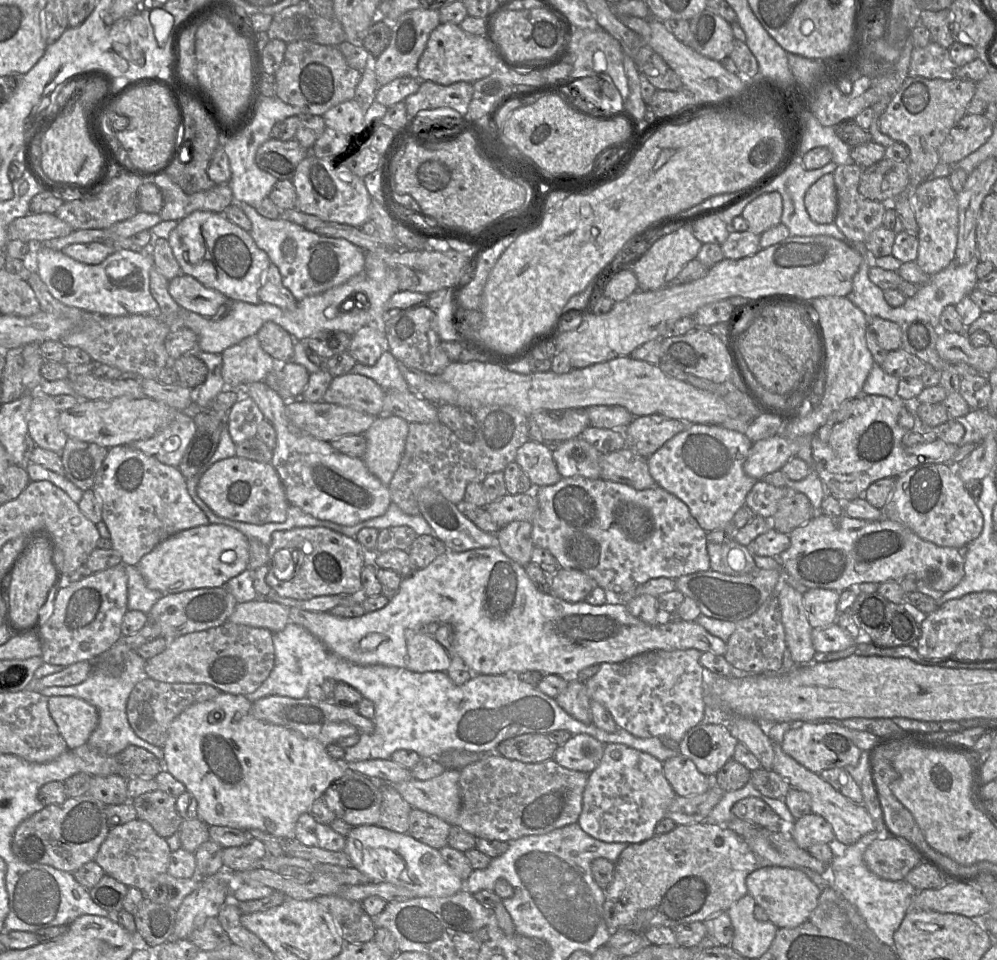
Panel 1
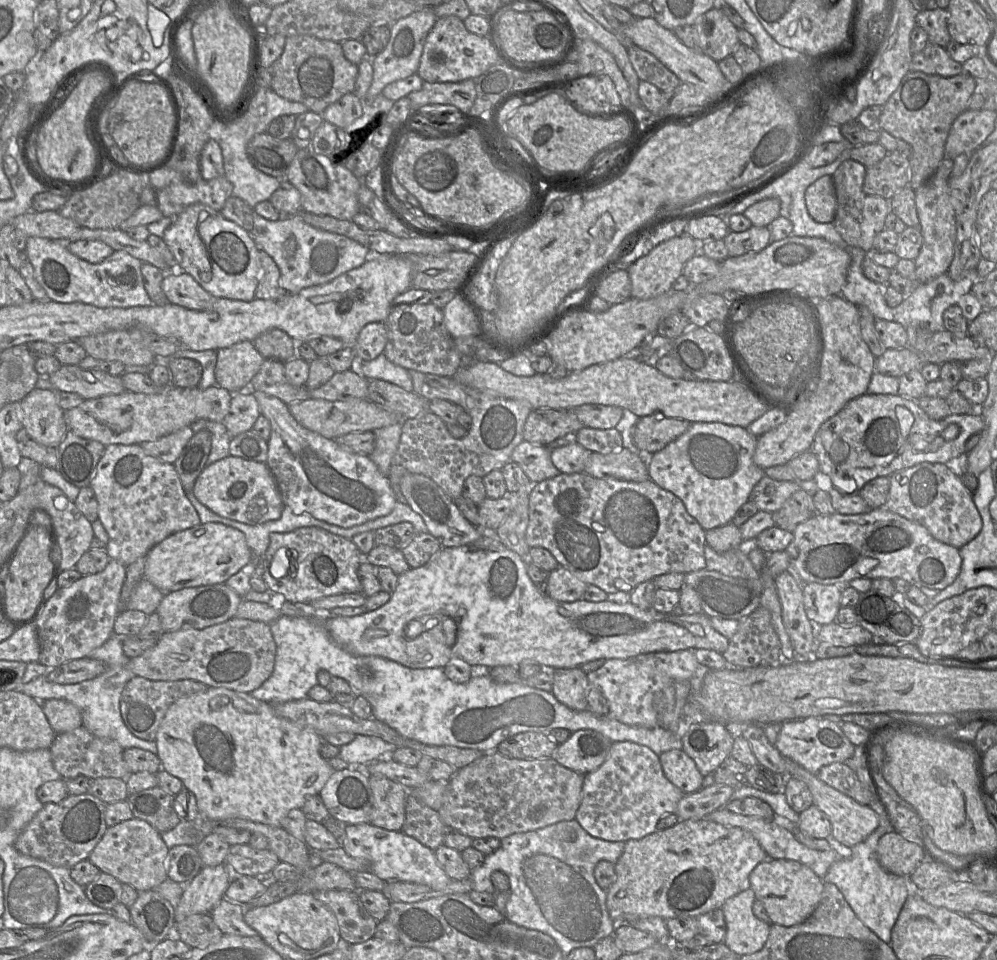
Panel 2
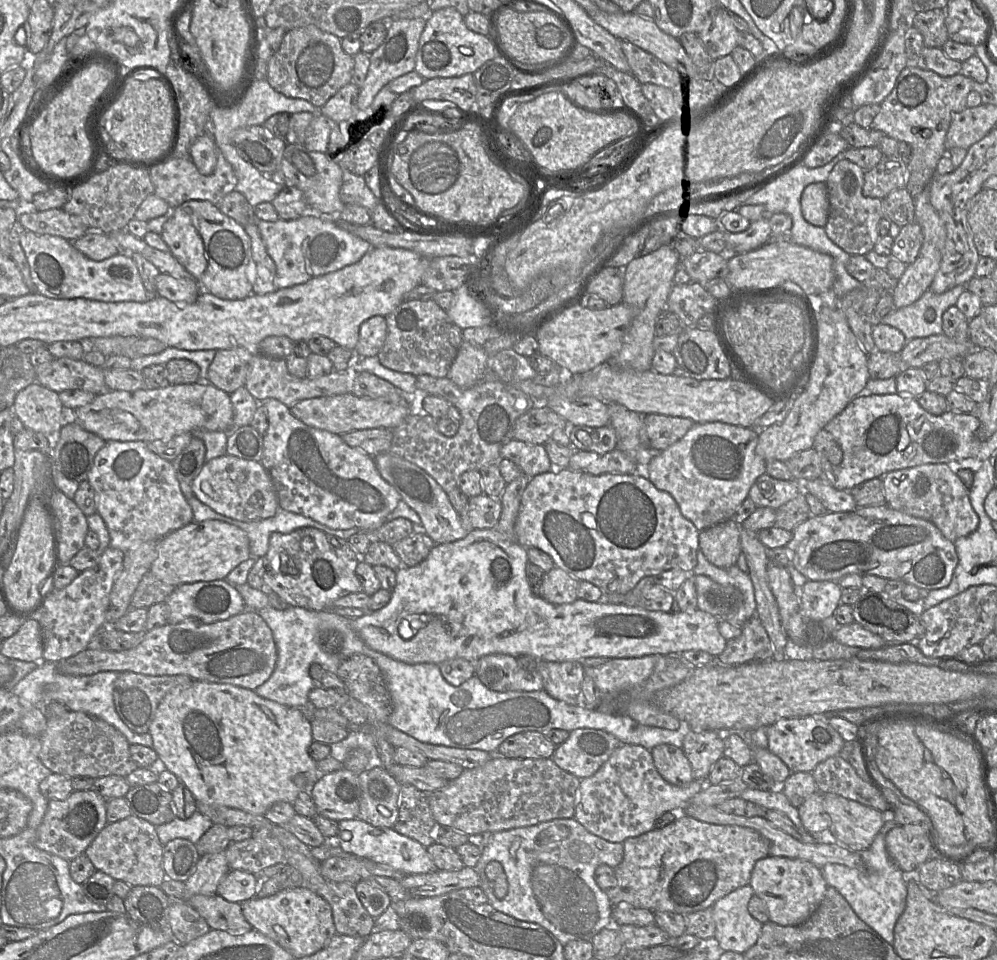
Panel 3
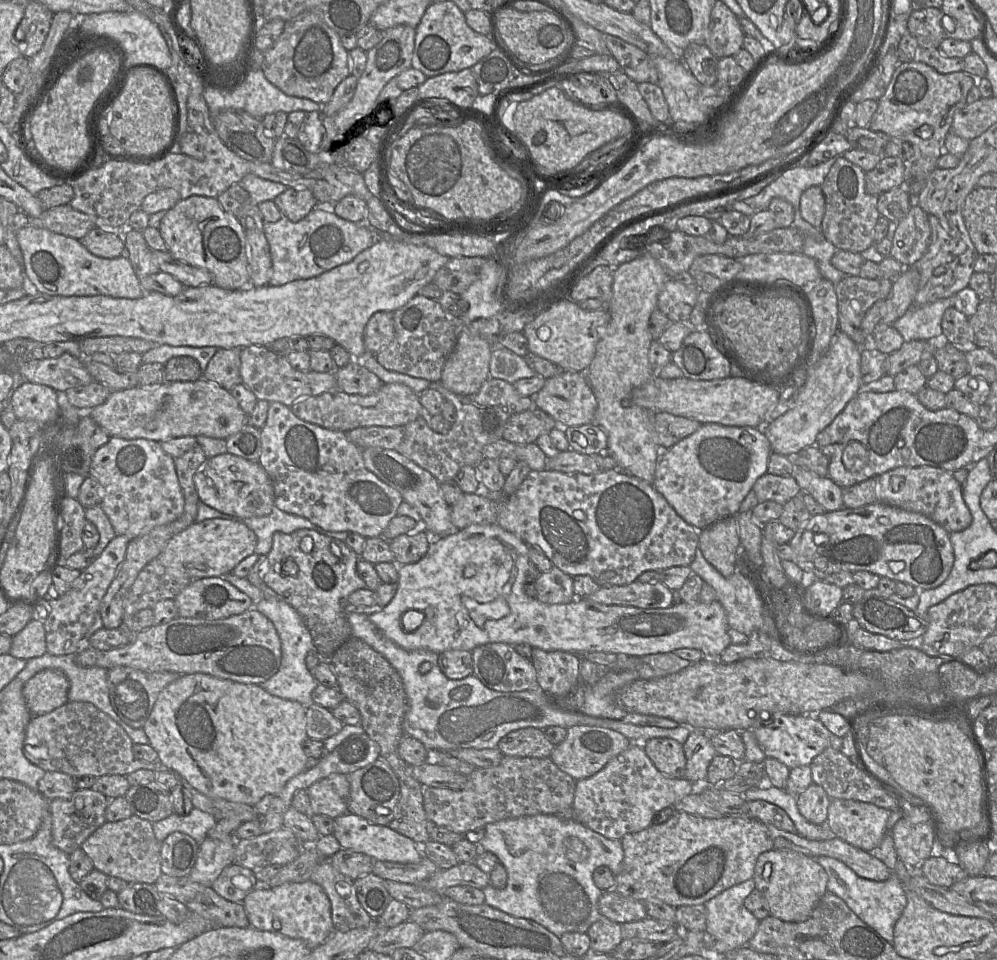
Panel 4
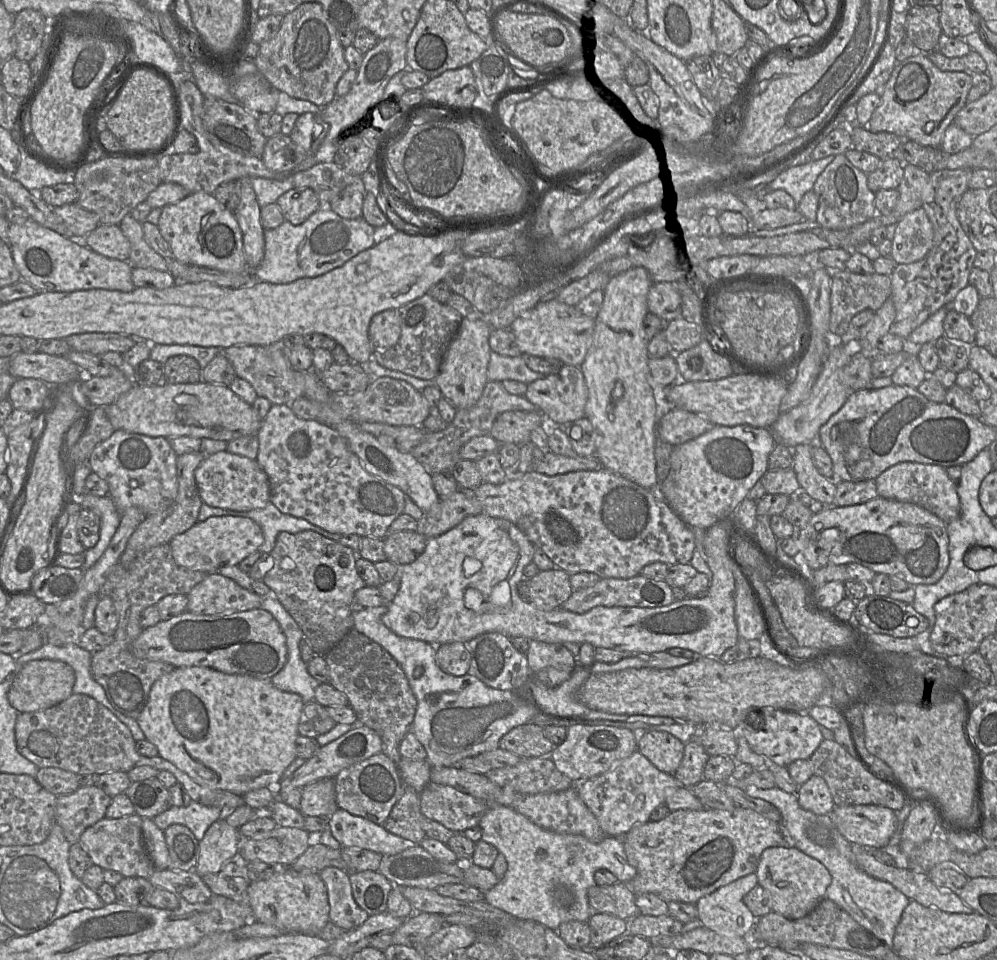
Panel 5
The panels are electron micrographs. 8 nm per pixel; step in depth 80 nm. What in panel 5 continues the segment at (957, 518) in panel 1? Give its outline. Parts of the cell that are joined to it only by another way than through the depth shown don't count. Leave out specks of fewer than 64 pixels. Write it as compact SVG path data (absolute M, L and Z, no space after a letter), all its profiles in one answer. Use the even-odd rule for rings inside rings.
M900 462L880 474L876 479L879 497L913 504L942 519L946 524L960 516L957 485L949 478L946 468L915 462Z

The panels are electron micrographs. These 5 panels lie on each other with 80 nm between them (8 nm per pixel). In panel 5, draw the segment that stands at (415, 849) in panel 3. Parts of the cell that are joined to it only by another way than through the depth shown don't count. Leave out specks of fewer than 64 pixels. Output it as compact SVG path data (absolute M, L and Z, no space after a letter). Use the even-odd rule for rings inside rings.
M341 808L330 816L328 827L342 848L361 848L391 856L412 845L410 841L388 832L381 825Z

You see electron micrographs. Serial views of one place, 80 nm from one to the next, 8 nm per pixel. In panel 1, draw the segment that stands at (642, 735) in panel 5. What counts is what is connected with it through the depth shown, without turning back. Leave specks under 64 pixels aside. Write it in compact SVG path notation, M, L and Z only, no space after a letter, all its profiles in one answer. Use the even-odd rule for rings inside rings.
M681 754L663 762L663 773L676 796L693 796L711 788L710 779L697 769L694 762Z

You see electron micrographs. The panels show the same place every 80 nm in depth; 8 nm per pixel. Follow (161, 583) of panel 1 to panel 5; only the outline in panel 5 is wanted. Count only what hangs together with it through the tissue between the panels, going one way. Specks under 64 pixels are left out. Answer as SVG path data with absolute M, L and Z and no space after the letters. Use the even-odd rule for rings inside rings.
M213 516L176 535L169 545L172 556L179 566L212 574L217 573L223 566L238 565L256 552L263 542L262 529L252 519L241 516Z

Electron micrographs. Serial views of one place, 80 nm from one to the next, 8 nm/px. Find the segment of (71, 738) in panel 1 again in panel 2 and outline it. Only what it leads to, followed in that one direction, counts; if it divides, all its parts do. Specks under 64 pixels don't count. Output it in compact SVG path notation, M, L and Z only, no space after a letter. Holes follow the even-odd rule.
M48 699L42 704L43 712L56 734L82 726L80 710L72 703L61 699Z

